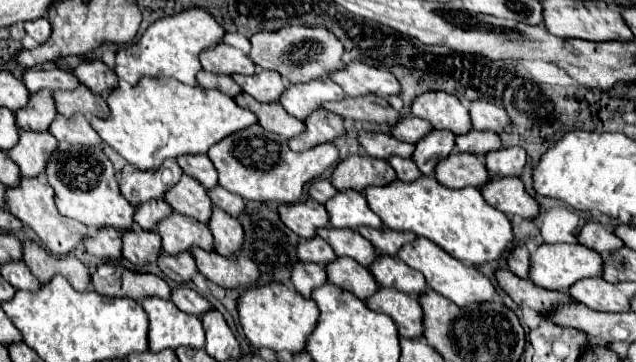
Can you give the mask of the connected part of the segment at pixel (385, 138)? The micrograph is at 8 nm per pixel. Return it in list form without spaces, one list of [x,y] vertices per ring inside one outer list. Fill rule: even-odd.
[[[359,131],[357,141],[371,157],[379,157],[379,159],[387,159],[389,155],[401,155],[401,157],[409,159],[413,153],[413,147],[415,147],[413,143],[399,141],[391,135],[369,133],[369,131]]]

